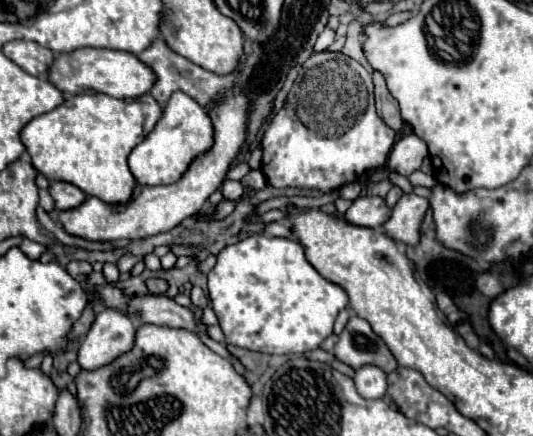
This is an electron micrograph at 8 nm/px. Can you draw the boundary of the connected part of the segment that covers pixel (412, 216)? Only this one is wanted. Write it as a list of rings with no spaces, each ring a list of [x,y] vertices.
[[[414,193],[402,195],[396,207],[392,209],[390,219],[382,225],[384,233],[406,247],[418,245],[420,227],[422,227],[426,211],[428,211],[428,199],[422,199]]]

